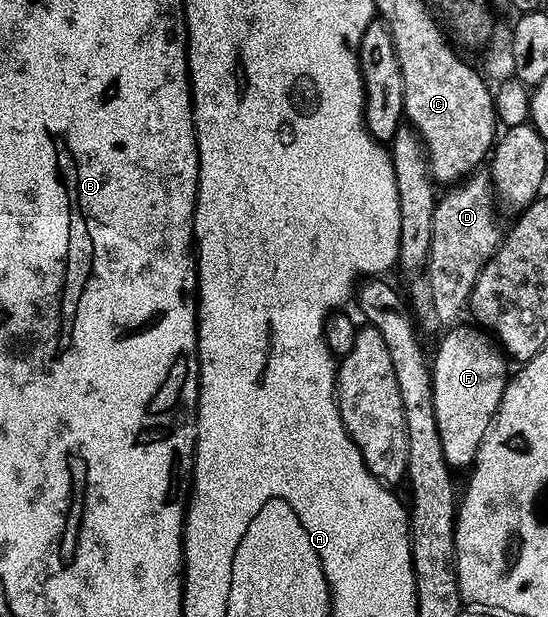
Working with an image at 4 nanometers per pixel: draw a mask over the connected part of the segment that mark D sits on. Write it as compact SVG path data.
M473 174L463 182L457 183L455 187L439 197L436 202L436 209L434 210L434 234L431 235L430 254L428 255L428 263L426 265L426 273L428 272L428 300L432 303L432 312L440 320L452 320L460 311L465 311L468 308L468 300L472 297L474 286L478 282L478 276L482 274L482 270L490 262L490 258L500 249L500 241L502 239L502 228L500 232L500 220L496 217L498 213L498 201L492 190L491 179L487 175Z

